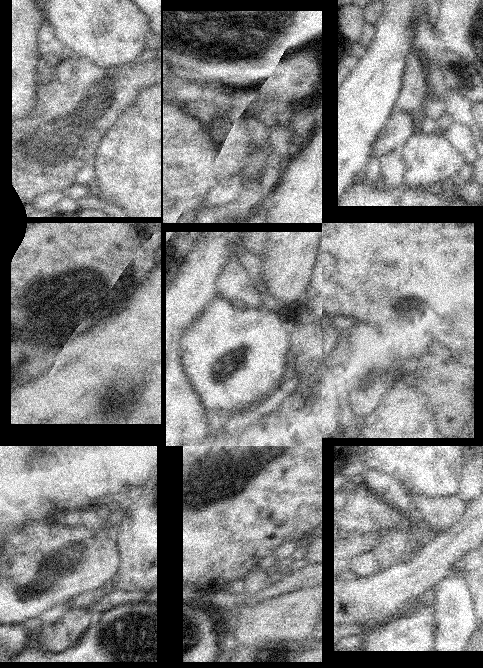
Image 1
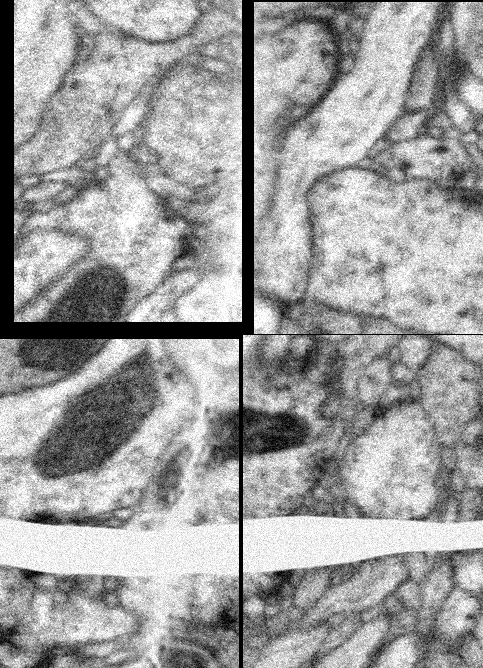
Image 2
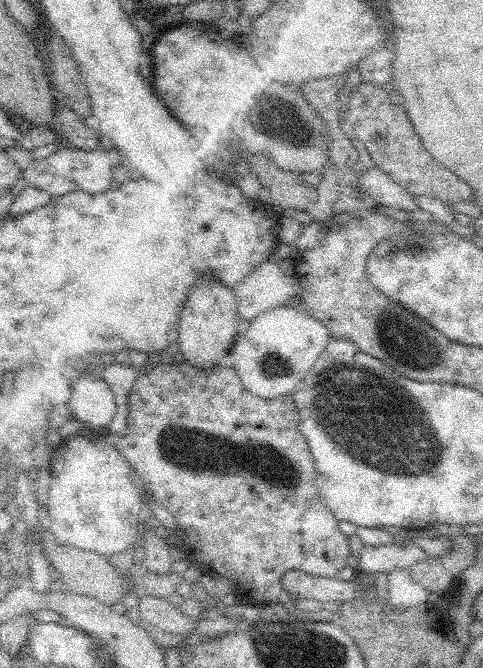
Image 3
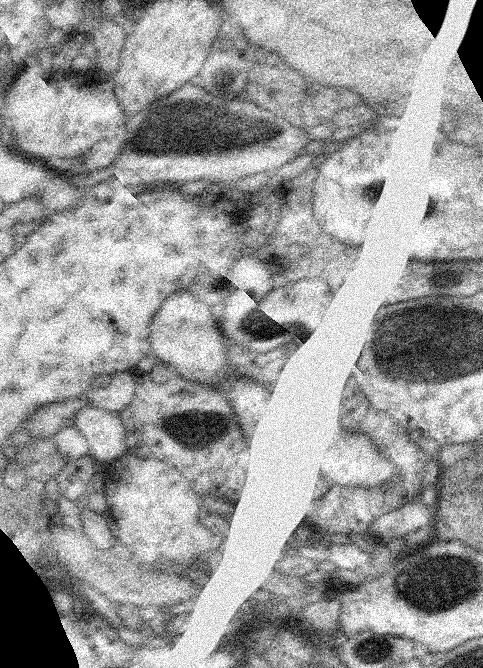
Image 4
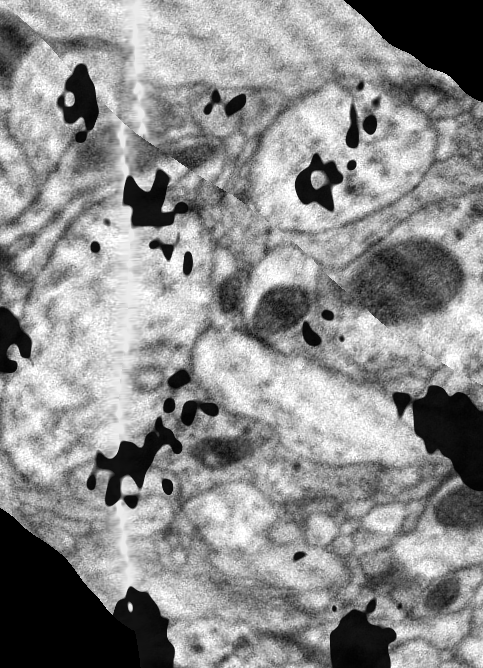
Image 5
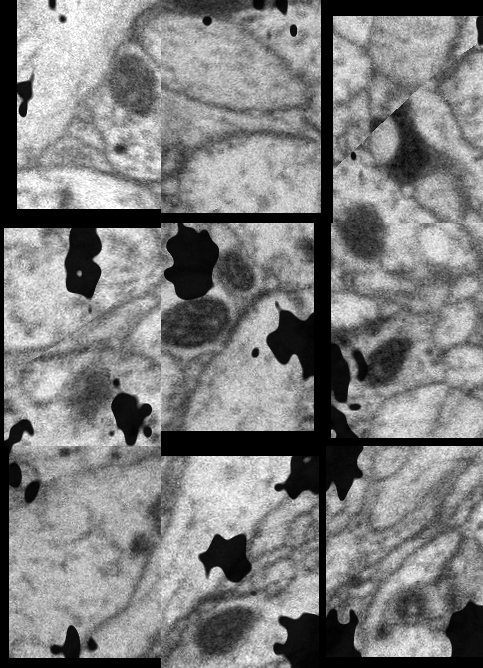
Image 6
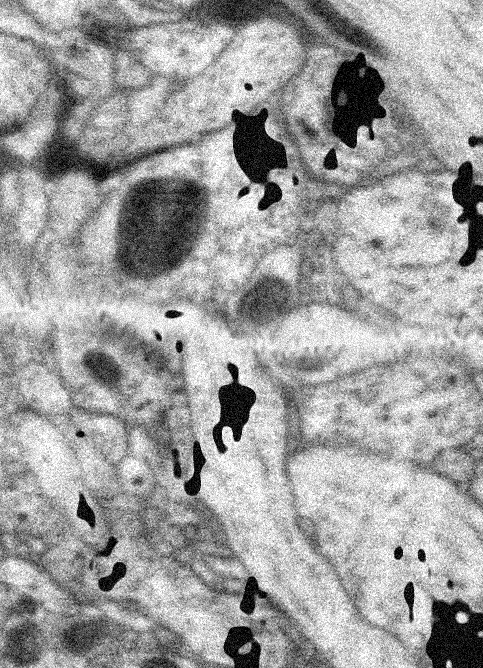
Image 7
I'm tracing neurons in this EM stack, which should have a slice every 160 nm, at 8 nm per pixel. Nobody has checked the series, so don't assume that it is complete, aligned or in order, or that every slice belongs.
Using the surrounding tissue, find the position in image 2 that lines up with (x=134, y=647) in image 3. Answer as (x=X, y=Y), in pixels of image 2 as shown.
(x=344, y=659)

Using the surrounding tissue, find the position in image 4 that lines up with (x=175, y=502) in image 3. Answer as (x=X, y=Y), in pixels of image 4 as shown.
(x=225, y=483)

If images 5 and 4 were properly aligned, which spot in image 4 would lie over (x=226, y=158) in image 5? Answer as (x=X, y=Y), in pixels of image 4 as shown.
(x=279, y=146)

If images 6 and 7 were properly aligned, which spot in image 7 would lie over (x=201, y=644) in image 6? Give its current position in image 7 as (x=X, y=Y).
(x=280, y=640)

